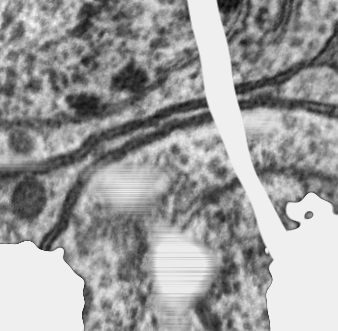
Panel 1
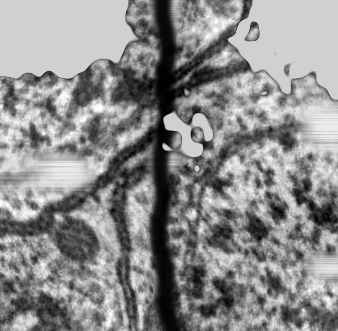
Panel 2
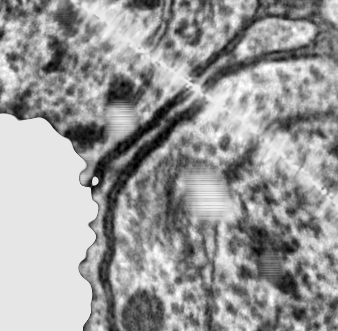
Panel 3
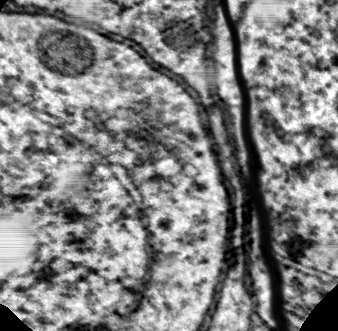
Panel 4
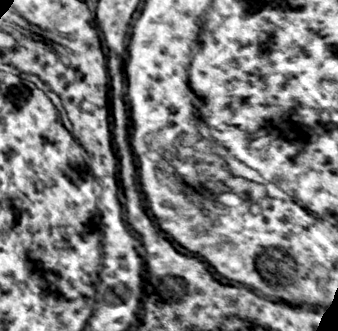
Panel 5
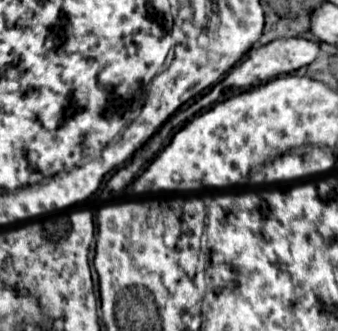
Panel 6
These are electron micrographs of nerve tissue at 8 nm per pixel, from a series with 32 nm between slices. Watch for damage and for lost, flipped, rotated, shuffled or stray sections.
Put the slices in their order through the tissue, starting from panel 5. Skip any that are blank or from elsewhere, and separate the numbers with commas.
5, 3, 1, 4, 2, 6

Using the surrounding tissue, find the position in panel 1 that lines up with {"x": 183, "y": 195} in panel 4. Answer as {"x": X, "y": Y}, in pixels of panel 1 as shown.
{"x": 187, "y": 164}

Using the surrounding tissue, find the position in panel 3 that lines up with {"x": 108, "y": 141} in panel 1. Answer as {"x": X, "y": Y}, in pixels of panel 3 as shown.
{"x": 117, "y": 160}

